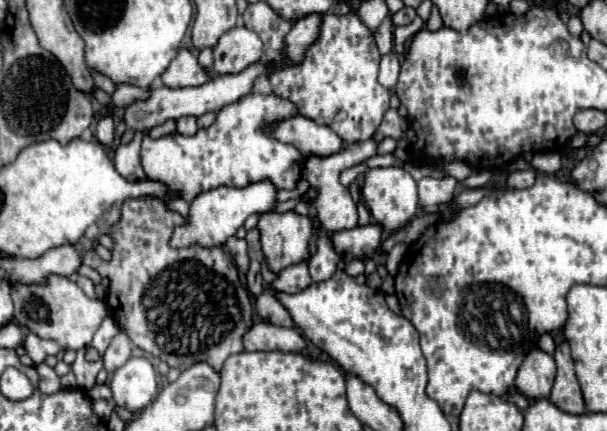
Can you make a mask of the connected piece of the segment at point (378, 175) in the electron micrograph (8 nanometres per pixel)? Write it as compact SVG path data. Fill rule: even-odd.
M373 168L365 174L365 182L361 188L361 196L371 216L391 234L403 228L417 214L419 198L417 198L417 182L403 168Z

